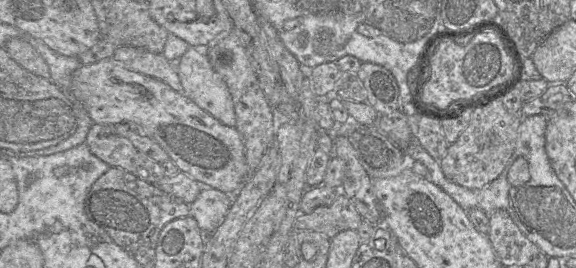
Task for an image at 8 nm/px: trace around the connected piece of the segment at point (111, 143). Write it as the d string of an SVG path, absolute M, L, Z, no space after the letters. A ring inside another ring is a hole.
M93 123L85 144L91 153L111 167L119 167L149 183L156 183L164 173L160 165L138 150L116 131L115 125Z

